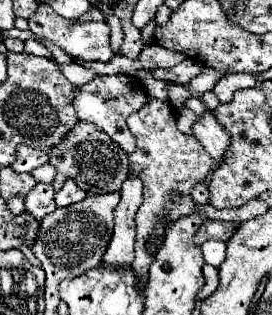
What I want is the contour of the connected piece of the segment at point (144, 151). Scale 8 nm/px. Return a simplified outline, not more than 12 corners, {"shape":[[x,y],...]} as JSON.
{"shape":[[154,97],[128,117],[144,183],[136,213],[142,289],[154,257],[154,225],[190,215],[190,191],[212,159],[178,131],[172,107]]}

